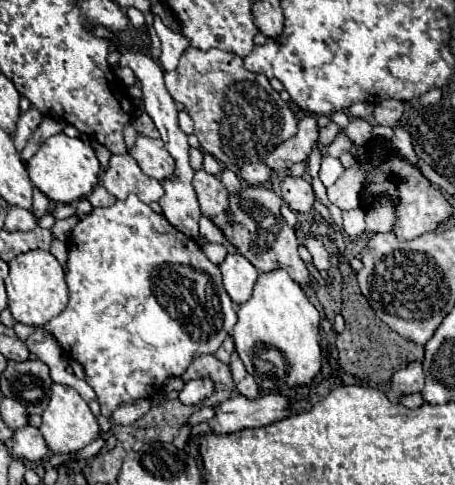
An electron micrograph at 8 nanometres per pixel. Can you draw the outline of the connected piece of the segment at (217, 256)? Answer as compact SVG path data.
M203 236L199 238L199 246L201 246L201 250L205 250L205 256L207 256L213 264L221 264L221 262L225 260L225 256L227 256L225 246L221 246L221 244L209 244Z

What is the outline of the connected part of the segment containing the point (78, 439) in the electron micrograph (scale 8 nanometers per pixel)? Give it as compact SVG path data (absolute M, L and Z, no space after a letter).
M53 384L49 406L43 412L43 424L39 430L53 454L73 454L73 452L85 448L97 436L99 424L95 422L95 416L91 414L87 402L79 396L79 392L75 388L63 386L63 384Z

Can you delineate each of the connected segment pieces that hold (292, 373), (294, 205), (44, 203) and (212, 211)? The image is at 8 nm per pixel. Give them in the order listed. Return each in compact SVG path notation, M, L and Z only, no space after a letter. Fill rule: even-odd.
M283 268L259 274L253 296L239 304L237 324L231 336L247 372L255 376L263 392L285 392L287 386L311 384L321 370L319 312L305 290Z
M287 176L281 182L281 198L289 204L289 208L293 212L309 212L315 202L311 184L307 180L295 178L295 176Z
M35 190L35 192L33 192L33 212L35 212L35 216L41 218L43 214L47 214L47 208L49 208L47 196L45 196L43 192Z
M197 170L193 176L193 188L197 192L201 212L209 218L227 212L229 206L229 192L221 184L221 180L213 174L207 174L205 170Z

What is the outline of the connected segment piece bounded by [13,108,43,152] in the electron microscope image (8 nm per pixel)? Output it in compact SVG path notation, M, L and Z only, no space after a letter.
M29 108L25 114L21 114L19 122L17 122L17 128L15 128L15 134L13 134L13 142L15 142L15 148L21 152L27 144L27 140L33 136L33 132L37 130L39 122L41 122L43 114L37 112L35 108Z

